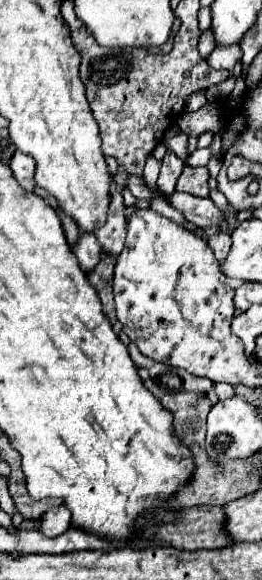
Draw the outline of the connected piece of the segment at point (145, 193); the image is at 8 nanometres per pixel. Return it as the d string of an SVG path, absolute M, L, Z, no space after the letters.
M130 175L128 189L136 199L146 199L146 201L152 199L152 189L144 181L138 181L138 177L134 177L134 175Z

